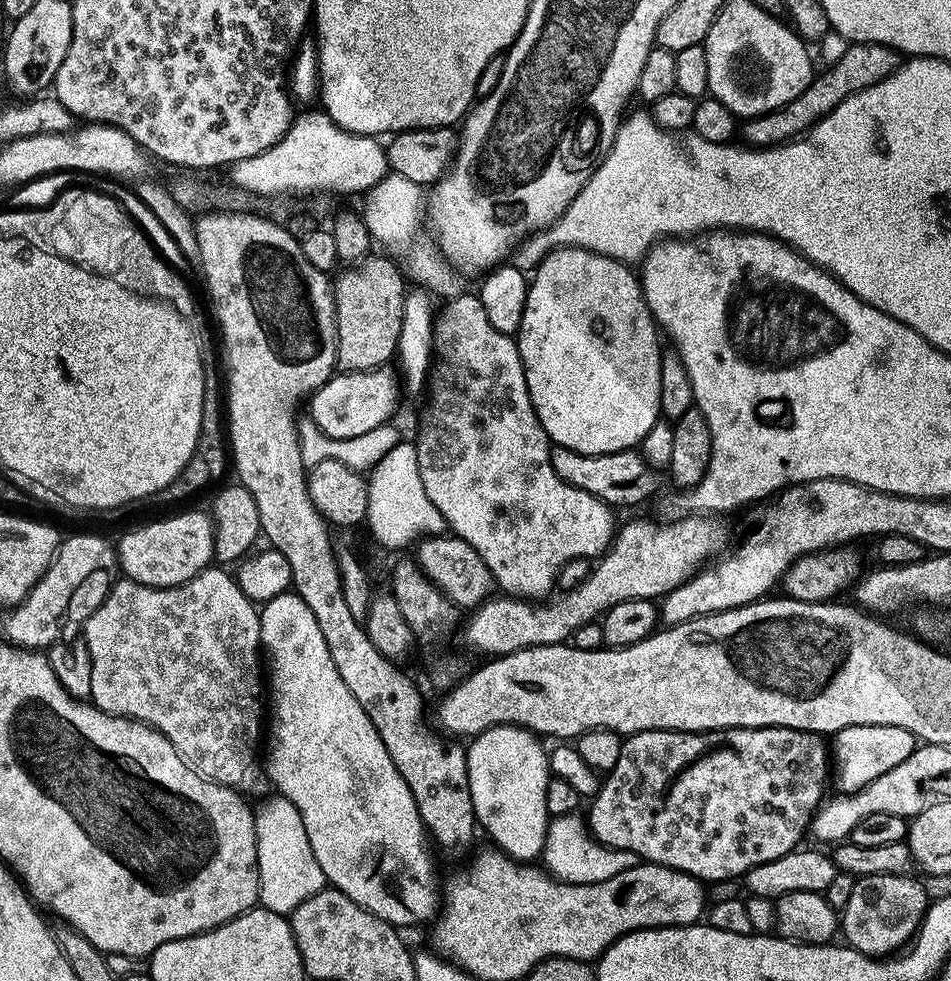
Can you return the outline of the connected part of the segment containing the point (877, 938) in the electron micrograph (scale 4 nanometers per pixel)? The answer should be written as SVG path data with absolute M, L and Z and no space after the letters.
M861 876L855 881L849 901L842 909L842 936L846 939L847 947L858 950L873 958L884 958L897 950L903 949L917 935L918 925L923 917L924 909L930 903L930 895L919 884L906 876Z

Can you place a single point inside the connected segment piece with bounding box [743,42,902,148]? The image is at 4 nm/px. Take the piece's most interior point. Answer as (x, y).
(861, 65)

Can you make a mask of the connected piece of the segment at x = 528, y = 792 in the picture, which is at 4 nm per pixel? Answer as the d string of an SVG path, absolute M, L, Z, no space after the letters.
M499 724L480 733L466 748L475 823L488 831L493 840L489 841L499 851L521 862L535 861L543 853L550 821L546 810L548 752L539 742L537 733L527 728Z

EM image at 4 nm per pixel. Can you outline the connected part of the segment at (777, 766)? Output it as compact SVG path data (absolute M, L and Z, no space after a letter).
M655 728L634 732L623 737L624 745L618 754L618 762L603 777L600 788L591 797L586 813L587 829L597 843L618 851L630 851L641 861L661 864L679 872L690 874L705 882L735 881L762 862L774 862L782 854L797 851L800 839L809 829L816 809L825 799L824 783L830 780L830 748L819 732L807 732L796 728L726 728L715 732L673 732L671 728Z

